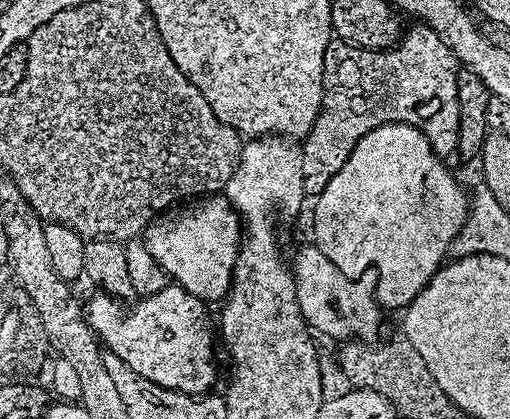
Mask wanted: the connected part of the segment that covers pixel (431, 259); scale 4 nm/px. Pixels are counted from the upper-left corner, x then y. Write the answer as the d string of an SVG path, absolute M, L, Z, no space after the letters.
M390 122L373 128L359 141L341 172L337 172L314 199L314 245L319 246L347 278L358 279L359 266L375 270L379 279L373 285L373 293L380 307L402 311L410 306L444 265L451 242L468 220L469 194L455 183L447 165L444 159L435 157L427 138L417 128L406 126L404 122Z

